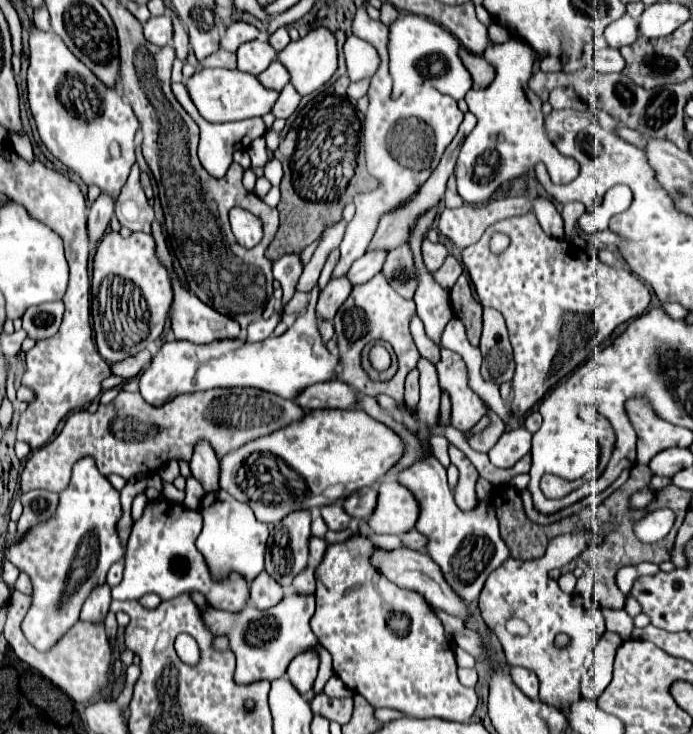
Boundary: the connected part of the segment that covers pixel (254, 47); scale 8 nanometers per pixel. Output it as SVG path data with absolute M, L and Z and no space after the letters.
M254 39L254 41L240 45L236 55L238 55L238 69L240 71L258 75L264 69L268 69L270 61L274 61L278 57L278 51L270 43Z

